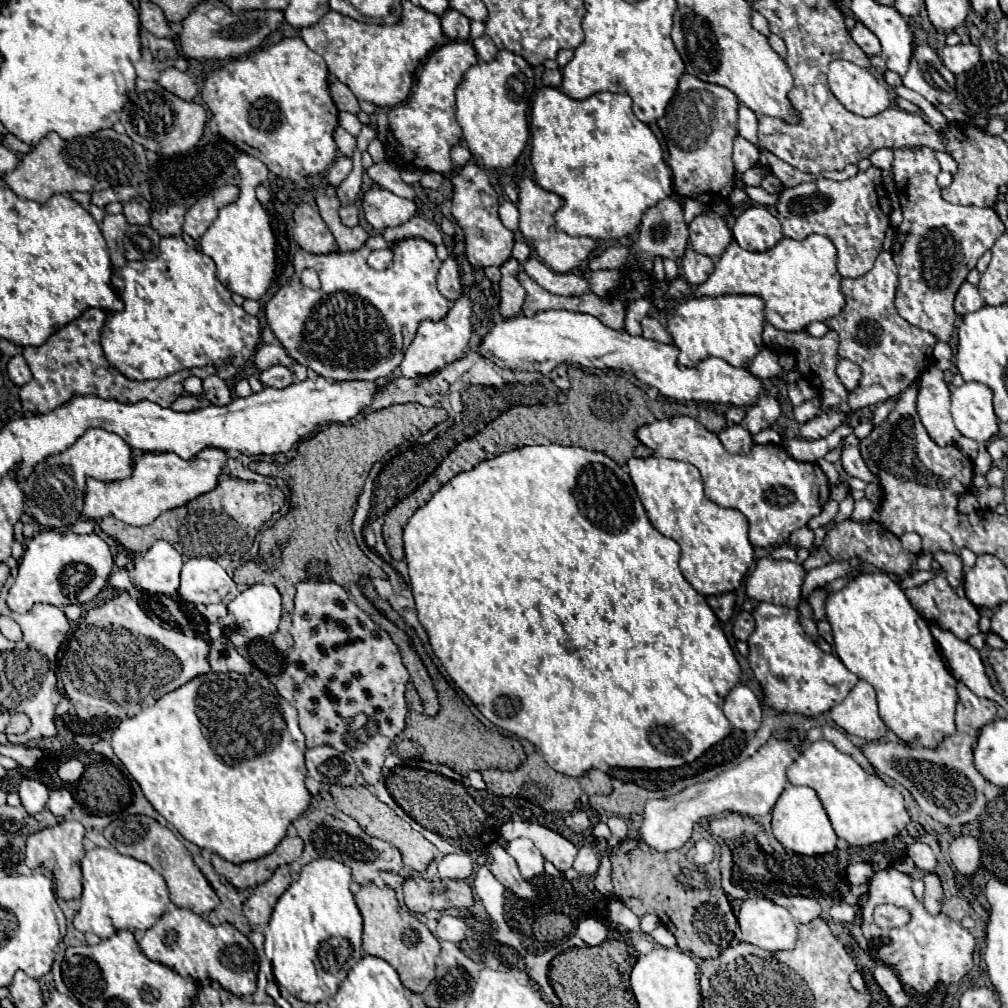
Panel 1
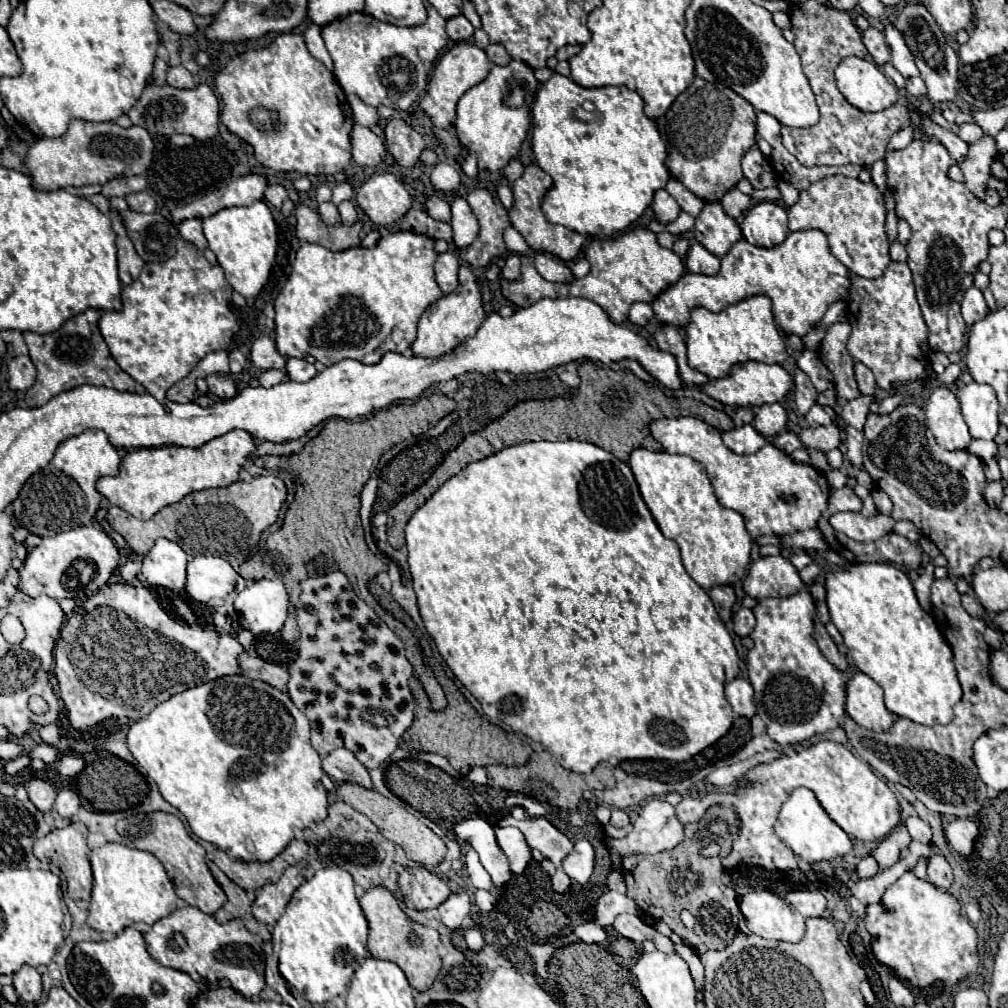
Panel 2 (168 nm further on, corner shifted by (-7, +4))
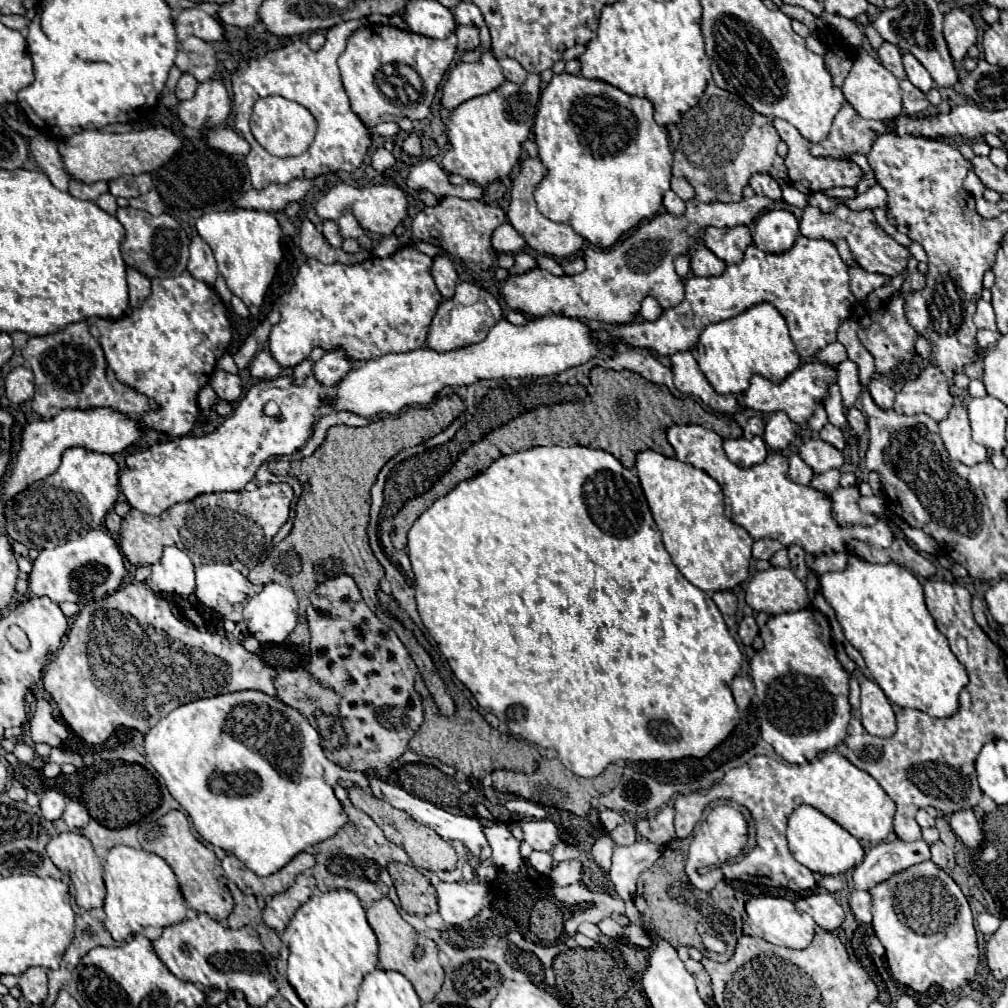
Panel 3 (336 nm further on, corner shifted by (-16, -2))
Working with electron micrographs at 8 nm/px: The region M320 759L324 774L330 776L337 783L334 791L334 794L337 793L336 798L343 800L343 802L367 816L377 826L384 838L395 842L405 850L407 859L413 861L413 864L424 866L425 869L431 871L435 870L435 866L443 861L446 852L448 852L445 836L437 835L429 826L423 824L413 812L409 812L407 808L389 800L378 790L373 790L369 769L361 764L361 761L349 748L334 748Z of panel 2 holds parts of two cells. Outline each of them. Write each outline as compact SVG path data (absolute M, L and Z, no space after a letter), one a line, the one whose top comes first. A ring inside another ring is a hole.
M338 747L320 757L324 774L340 783L357 784L363 788L372 788L369 769L361 764L352 750L345 747Z
M347 782L337 784L334 794L336 793L336 798L343 800L349 806L367 816L377 826L384 838L401 846L406 852L407 859L413 861L413 864L424 866L425 869L433 871L435 866L443 861L446 852L448 852L445 836L437 835L429 826L423 824L413 812L409 812L407 808L403 808L403 806L389 800L378 790L363 788L363 786L357 784Z

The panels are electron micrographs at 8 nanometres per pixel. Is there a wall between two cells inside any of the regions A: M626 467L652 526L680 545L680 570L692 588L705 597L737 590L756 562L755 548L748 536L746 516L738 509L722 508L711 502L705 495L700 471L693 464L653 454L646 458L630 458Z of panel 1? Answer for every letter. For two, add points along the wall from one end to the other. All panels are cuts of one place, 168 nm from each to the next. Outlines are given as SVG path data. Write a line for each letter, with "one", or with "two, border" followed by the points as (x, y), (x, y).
A: one

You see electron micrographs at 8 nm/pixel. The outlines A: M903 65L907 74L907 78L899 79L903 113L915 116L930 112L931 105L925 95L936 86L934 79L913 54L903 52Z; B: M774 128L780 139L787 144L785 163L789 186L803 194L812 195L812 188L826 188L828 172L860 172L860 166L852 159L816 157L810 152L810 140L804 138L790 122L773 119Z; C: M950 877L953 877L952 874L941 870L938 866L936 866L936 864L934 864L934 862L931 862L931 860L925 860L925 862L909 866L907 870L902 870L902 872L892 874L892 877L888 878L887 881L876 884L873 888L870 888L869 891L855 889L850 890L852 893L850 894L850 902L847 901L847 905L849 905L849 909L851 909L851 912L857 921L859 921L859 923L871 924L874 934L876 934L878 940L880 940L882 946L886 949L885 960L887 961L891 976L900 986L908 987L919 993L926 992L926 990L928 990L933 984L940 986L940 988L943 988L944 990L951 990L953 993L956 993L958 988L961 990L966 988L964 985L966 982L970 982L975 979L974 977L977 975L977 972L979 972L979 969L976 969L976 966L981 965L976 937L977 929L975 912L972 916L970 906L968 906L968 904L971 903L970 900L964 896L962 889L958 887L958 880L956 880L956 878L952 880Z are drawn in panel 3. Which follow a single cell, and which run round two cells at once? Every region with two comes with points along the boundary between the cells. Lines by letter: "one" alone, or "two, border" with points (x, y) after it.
A: two, border (907, 76), (916, 86), (925, 94)
B: one
C: two, border (869, 891), (869, 907), (871, 923)

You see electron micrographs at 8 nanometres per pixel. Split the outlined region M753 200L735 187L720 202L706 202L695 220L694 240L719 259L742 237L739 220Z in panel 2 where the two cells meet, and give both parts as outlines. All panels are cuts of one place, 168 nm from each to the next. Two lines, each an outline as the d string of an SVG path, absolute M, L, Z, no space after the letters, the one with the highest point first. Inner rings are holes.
M735 187L731 191L725 193L720 204L723 211L726 212L728 216L736 220L741 220L744 213L750 209L753 200L751 197L741 192L739 188Z
M720 202L704 203L694 226L694 240L719 259L742 237L739 220L728 216Z

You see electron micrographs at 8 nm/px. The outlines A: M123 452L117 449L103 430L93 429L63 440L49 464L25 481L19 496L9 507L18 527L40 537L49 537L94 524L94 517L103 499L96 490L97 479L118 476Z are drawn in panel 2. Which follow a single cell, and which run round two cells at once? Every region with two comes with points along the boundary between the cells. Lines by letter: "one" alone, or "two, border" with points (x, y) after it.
A: one

